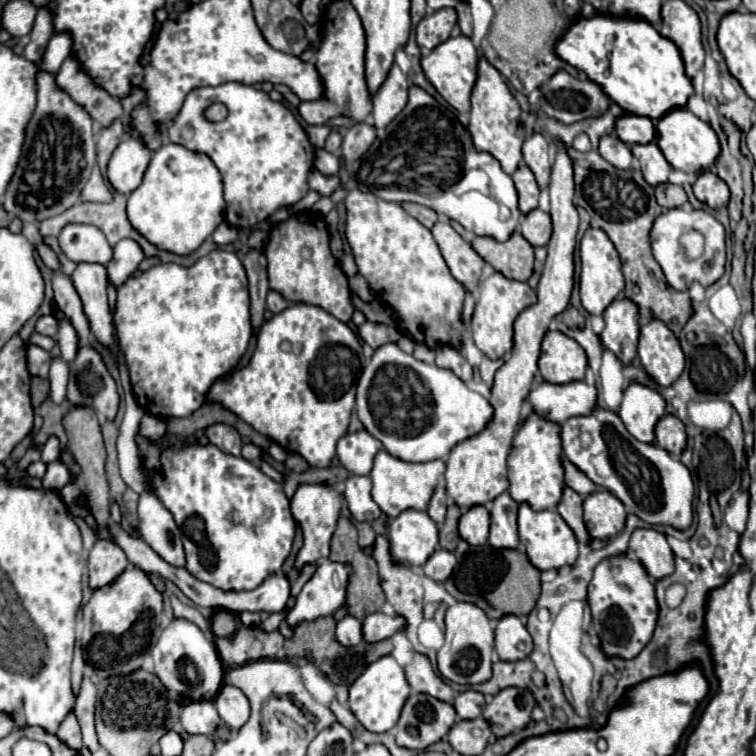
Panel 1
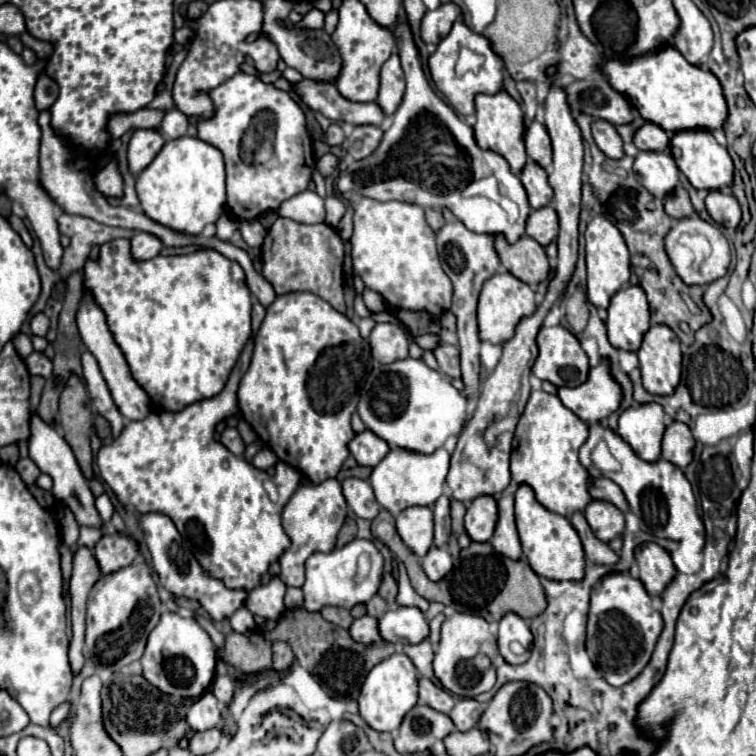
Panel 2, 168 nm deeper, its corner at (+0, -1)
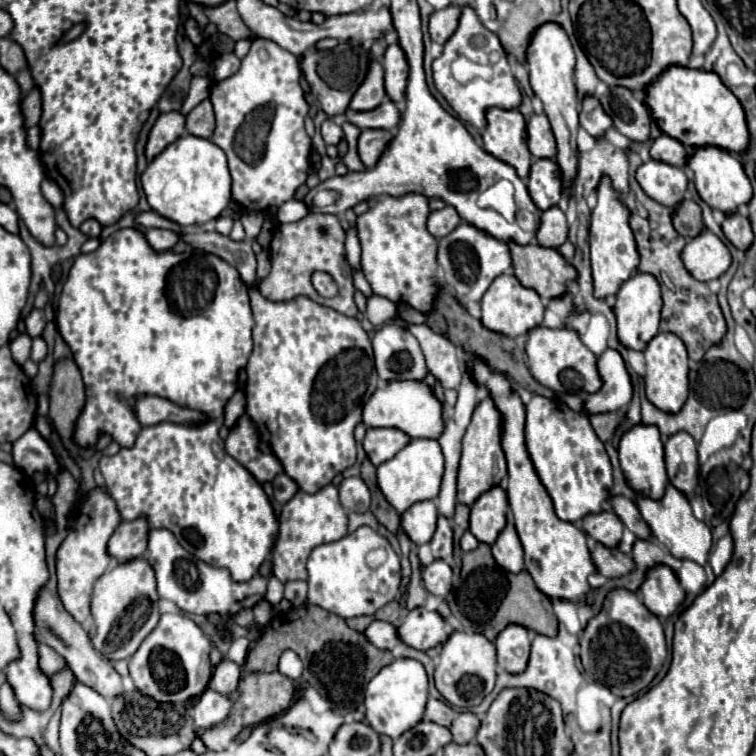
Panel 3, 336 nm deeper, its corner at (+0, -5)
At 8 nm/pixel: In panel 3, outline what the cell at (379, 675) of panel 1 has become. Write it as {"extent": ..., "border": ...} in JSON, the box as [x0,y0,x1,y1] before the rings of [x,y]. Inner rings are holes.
{"extent":[364,659,428,739],"border":[[[394,659],[366,685],[364,697],[366,721],[376,733],[396,739],[422,719],[426,695],[428,695],[428,677],[422,663],[416,659]]]}

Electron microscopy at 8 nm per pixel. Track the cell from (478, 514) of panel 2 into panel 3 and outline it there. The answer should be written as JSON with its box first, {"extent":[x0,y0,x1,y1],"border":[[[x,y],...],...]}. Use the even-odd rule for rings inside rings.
{"extent":[470,487,508,545],"border":[[[492,487],[490,491],[482,493],[470,511],[470,533],[480,543],[492,545],[506,525],[506,509],[508,501],[500,487]]]}

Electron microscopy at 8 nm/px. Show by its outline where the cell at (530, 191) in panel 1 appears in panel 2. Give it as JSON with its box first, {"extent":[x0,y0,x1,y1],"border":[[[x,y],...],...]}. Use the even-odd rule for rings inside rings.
{"extent":[520,161,554,209],"border":[[[528,161],[524,171],[520,173],[520,181],[524,183],[526,187],[526,193],[528,193],[528,199],[530,199],[530,205],[532,209],[540,209],[540,207],[546,207],[552,197],[554,197],[554,191],[548,183],[548,175],[544,171],[544,167],[536,165],[536,161]]]}

